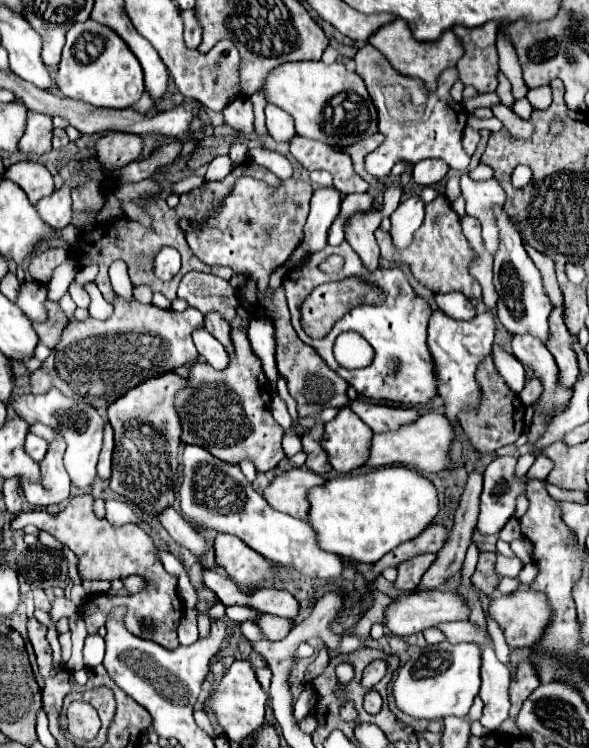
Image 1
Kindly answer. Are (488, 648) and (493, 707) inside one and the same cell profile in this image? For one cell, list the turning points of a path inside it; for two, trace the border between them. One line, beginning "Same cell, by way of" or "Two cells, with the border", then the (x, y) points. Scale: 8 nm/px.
Same cell, by way of (495, 678)

